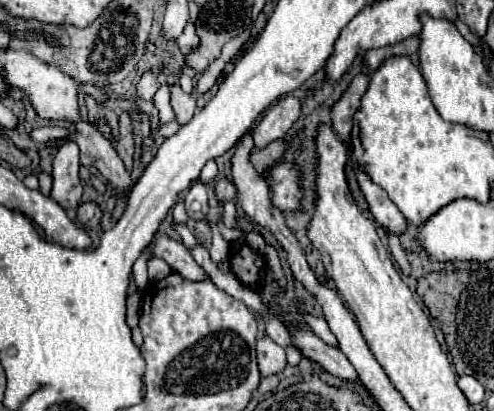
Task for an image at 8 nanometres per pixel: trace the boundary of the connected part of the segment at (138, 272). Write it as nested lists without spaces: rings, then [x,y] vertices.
[[[144,253],[144,255],[140,255],[138,259],[136,259],[136,263],[134,263],[134,267],[132,267],[132,277],[134,277],[134,283],[136,283],[136,287],[142,291],[142,289],[146,289],[149,281],[144,281],[144,275],[148,273],[146,271],[146,261],[148,259],[152,259],[152,255],[150,253]]]

